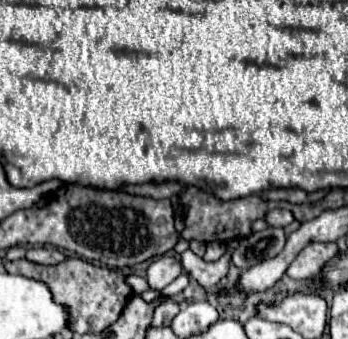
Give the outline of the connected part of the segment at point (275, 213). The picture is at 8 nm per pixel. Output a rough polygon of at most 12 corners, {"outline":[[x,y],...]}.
{"outline":[[280,208],[266,214],[266,222],[284,228],[294,220],[288,210]]}

